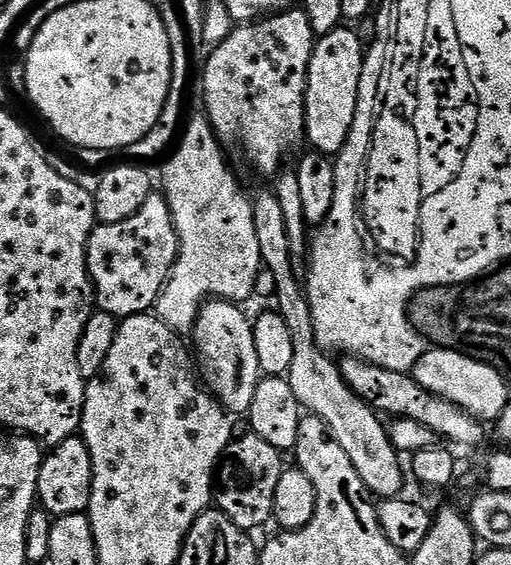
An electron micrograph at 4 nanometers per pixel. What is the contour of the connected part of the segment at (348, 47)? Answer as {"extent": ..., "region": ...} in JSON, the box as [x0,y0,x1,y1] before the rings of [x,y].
{"extent":[306,28,365,156],"region":[[[340,28],[322,35],[315,43],[315,51],[309,64],[307,77],[307,136],[306,141],[312,142],[314,149],[321,154],[338,156],[347,143],[349,132],[353,128],[353,120],[357,112],[357,96],[361,84],[363,59],[365,57],[365,42],[358,38],[348,28]]]}

